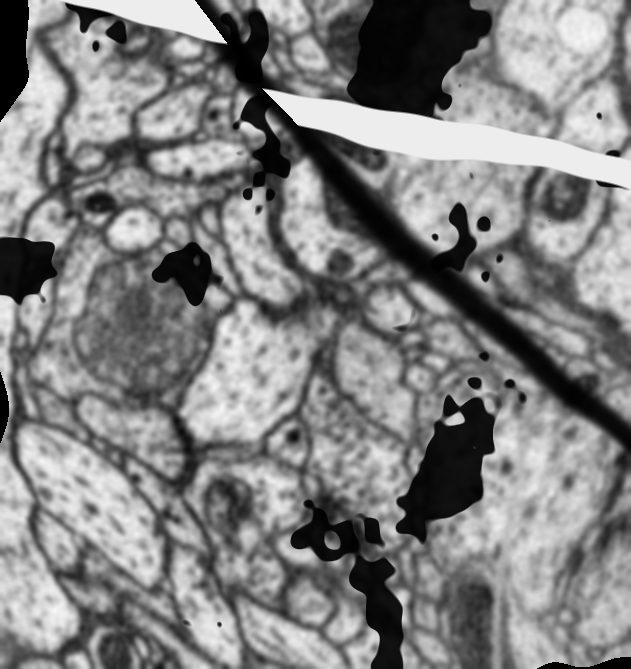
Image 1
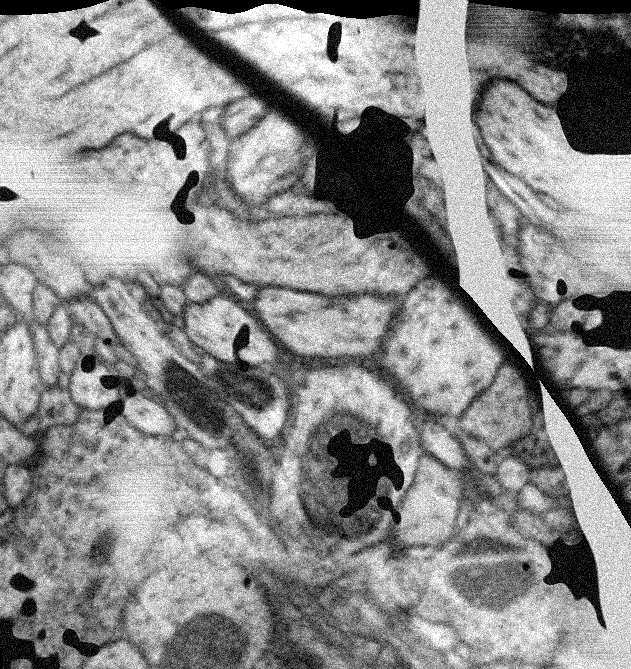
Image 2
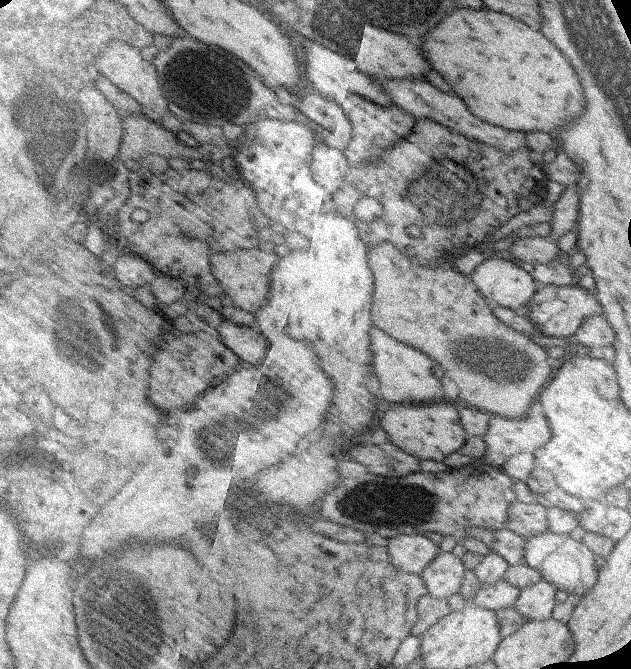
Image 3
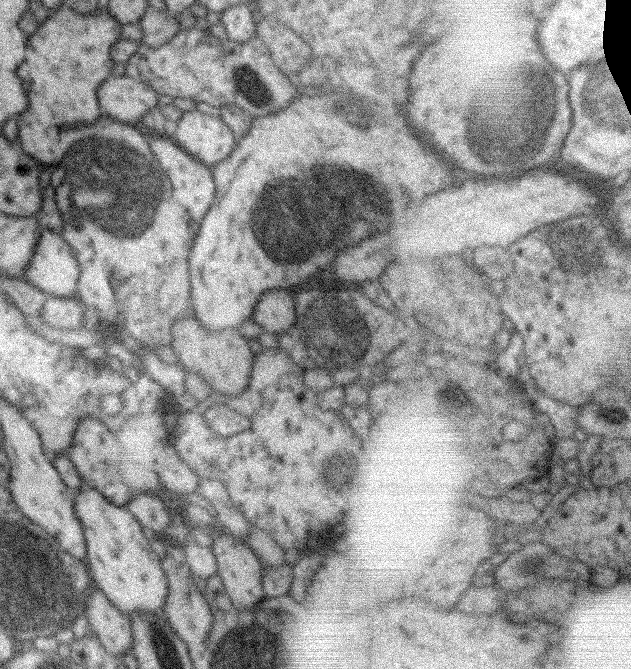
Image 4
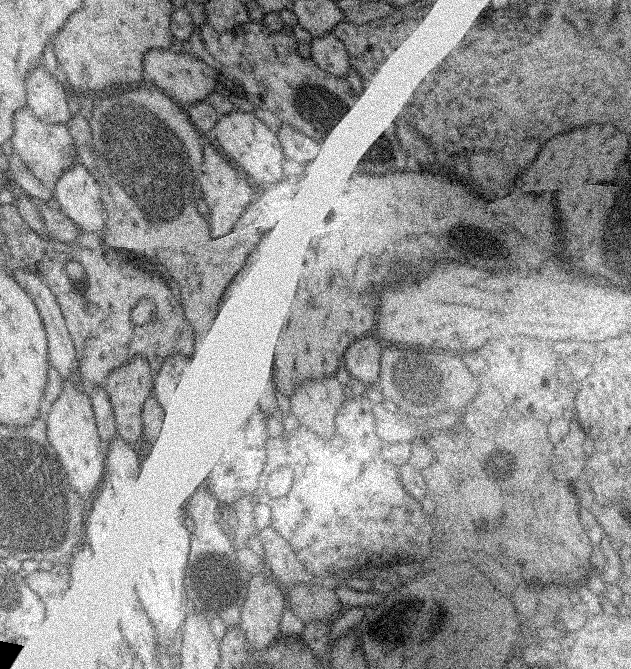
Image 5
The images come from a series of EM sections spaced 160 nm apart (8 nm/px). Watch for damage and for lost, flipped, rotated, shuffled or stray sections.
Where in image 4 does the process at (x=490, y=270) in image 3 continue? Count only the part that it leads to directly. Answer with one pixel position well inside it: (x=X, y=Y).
(x=53, y=267)

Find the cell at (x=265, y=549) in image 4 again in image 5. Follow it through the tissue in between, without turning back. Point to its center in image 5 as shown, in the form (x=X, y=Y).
(x=309, y=602)

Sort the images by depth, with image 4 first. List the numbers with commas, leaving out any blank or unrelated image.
4, 5, 3, 2, 1

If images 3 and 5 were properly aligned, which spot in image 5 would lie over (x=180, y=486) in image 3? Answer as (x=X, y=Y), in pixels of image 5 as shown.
(x=504, y=302)

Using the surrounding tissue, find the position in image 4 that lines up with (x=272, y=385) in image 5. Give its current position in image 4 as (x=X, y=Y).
(x=184, y=374)

